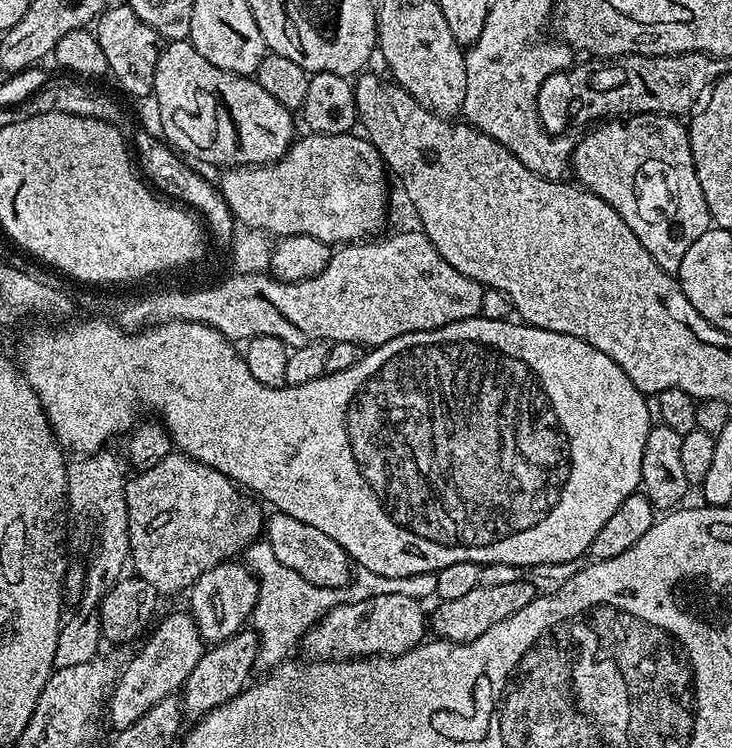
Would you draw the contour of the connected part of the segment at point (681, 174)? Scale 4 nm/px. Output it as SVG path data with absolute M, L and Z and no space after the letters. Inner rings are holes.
M641 114L623 122L604 122L593 128L596 129L586 133L584 140L575 141L570 157L571 175L577 176L579 187L602 198L619 214L663 272L679 273L686 250L690 250L712 224L706 198L702 198L702 186L698 186L687 127L675 116Z

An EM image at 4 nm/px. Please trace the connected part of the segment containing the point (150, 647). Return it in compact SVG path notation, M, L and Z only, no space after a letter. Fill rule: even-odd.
M187 611L172 612L158 624L139 645L141 648L137 650L136 657L128 665L123 665L116 685L107 697L106 712L108 710L108 720L113 724L113 729L134 726L134 722L138 722L138 718L142 718L150 706L162 702L162 698L177 695L205 652L206 641Z

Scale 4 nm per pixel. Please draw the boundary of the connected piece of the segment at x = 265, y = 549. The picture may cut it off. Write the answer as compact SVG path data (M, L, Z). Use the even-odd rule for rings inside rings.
M261 538L242 553L245 564L255 574L259 582L259 600L250 617L254 632L259 637L253 673L265 676L289 657L289 652L303 639L305 633L317 624L321 618L338 605L361 601L365 598L378 597L383 594L401 594L408 598L424 602L431 599L437 590L437 576L433 572L412 575L406 578L386 578L373 571L359 567L346 587L318 587L306 582L300 574L285 566L275 557L267 538Z

